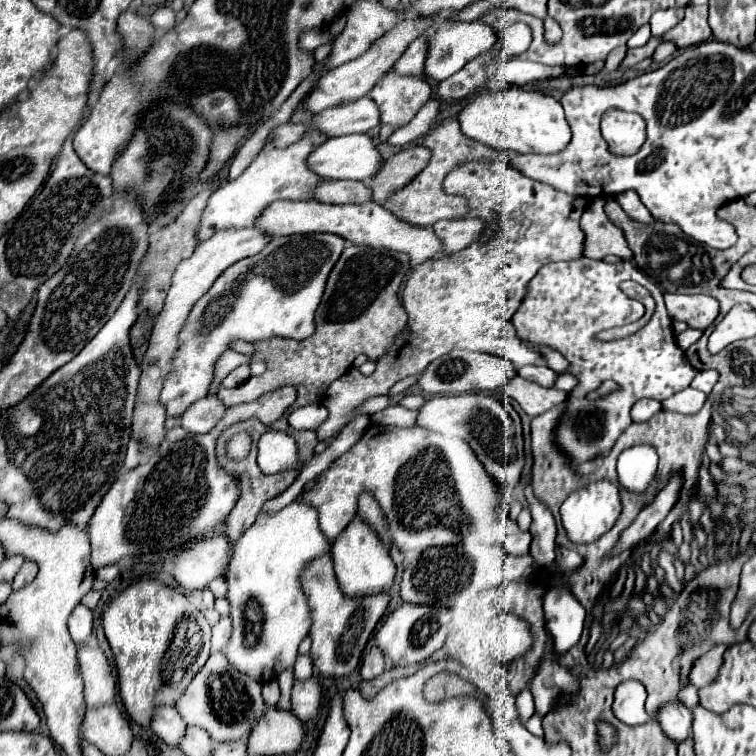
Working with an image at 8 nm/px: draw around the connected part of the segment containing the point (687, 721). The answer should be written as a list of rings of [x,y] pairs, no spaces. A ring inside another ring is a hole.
[[[667,701],[655,713],[655,719],[667,739],[681,743],[691,733],[691,713],[679,701]]]

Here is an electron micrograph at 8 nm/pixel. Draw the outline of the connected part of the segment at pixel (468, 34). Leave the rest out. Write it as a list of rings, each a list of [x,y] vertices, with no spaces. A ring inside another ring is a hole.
[[[435,19],[429,29],[423,31],[427,41],[429,41],[429,49],[427,49],[427,59],[425,59],[425,75],[433,77],[437,81],[443,81],[447,77],[451,77],[453,73],[457,73],[459,69],[463,69],[471,59],[479,57],[481,53],[487,53],[493,49],[497,35],[495,29],[483,21],[451,21],[451,19]]]

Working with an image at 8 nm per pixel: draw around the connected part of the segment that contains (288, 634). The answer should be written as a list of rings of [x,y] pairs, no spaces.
[[[293,501],[285,509],[275,515],[259,515],[253,527],[235,543],[235,553],[225,573],[229,583],[227,599],[231,603],[231,619],[233,619],[233,635],[223,649],[223,655],[235,665],[239,671],[251,675],[259,681],[275,679],[283,669],[289,669],[295,663],[297,647],[307,637],[311,627],[311,609],[307,607],[307,595],[301,589],[301,573],[305,567],[321,555],[331,551],[329,539],[317,525],[317,513],[305,503]]]

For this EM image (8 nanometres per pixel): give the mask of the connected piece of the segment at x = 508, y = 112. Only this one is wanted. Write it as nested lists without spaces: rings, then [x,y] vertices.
[[[507,87],[503,91],[481,89],[471,95],[469,103],[459,111],[459,123],[463,135],[485,143],[489,147],[507,151],[509,155],[517,153],[557,153],[569,139],[571,131],[563,115],[563,107],[549,95],[541,91],[525,91],[521,87]]]

